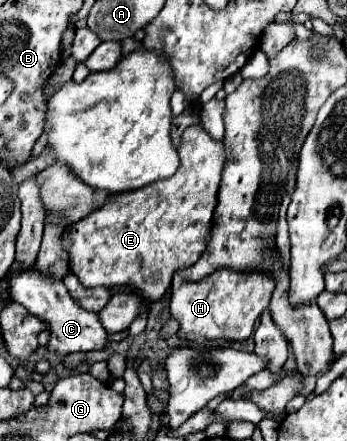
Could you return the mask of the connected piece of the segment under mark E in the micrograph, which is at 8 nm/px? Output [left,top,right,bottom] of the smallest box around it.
[65,125,227,301]

